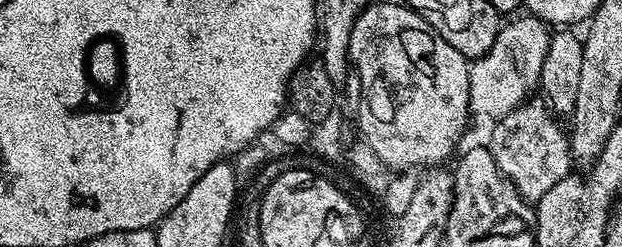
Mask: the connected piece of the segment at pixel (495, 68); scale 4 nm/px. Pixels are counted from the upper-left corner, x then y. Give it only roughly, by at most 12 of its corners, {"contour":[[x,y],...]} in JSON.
{"contour":[[505,23],[469,67],[471,113],[497,120],[539,87],[550,40]]}

